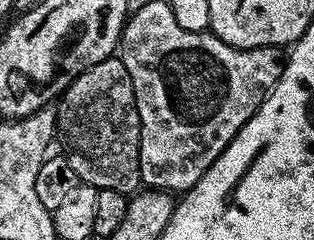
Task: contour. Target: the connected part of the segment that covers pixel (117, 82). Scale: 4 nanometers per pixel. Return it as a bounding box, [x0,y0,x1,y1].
[56,57,141,196]

